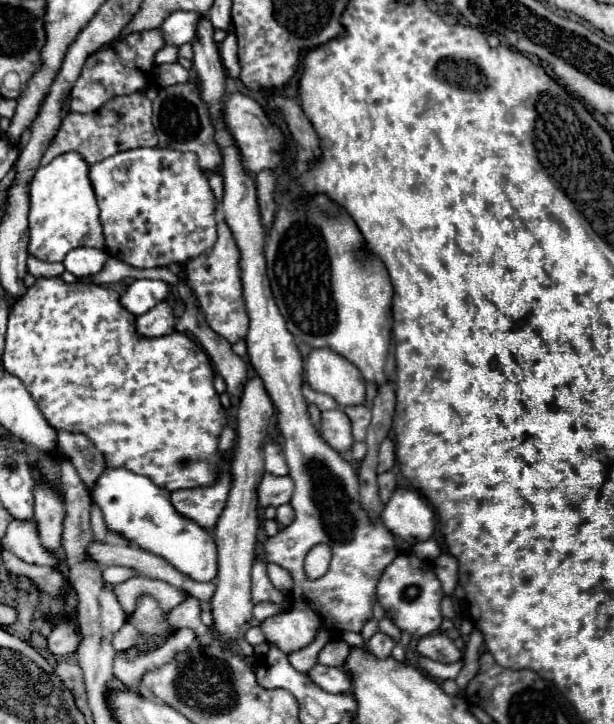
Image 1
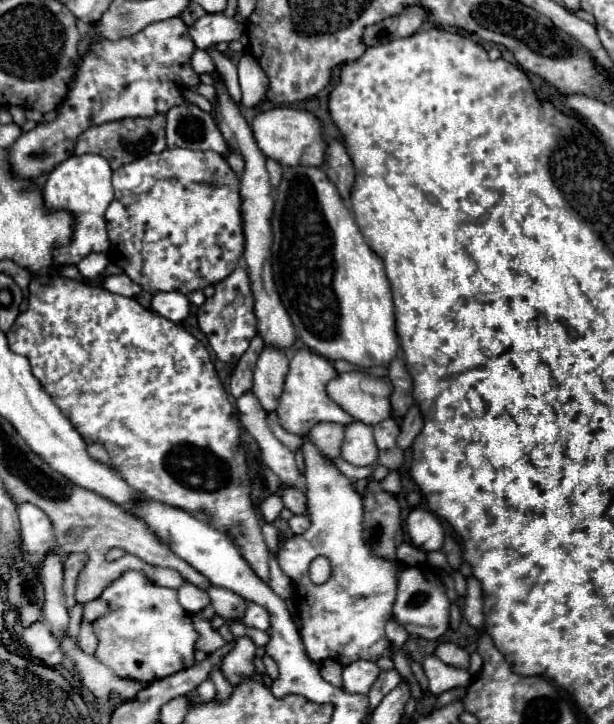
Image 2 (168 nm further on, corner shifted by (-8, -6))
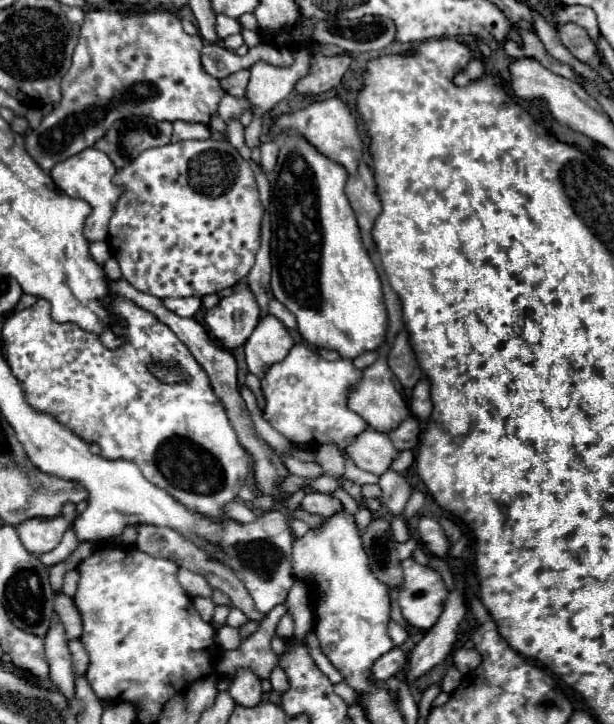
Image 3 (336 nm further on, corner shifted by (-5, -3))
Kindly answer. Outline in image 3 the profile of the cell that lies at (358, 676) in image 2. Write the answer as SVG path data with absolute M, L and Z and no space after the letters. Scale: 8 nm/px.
M393 647L379 661L375 661L375 665L371 669L371 675L373 675L375 681L385 683L389 677L395 677L405 669L405 661L407 661L407 655L399 647Z

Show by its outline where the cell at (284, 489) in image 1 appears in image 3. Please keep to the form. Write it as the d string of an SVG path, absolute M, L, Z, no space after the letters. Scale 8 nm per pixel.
M309 493L303 499L301 507L307 509L309 513L317 513L317 515L323 515L323 517L331 517L331 515L343 511L343 503L337 497L325 495L325 493Z

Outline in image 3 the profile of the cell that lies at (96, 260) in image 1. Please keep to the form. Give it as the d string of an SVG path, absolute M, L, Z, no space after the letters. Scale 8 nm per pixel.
M93 241L93 243L91 243L91 255L93 255L93 259L95 259L97 263L103 265L103 263L109 259L109 255L111 255L109 243L107 243L107 241Z

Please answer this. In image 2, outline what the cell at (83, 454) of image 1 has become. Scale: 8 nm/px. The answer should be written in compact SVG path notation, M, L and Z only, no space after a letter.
M90 444L90 446L88 446L88 454L90 454L94 460L102 462L102 464L110 464L108 452L104 450L104 446L102 446L102 444Z

